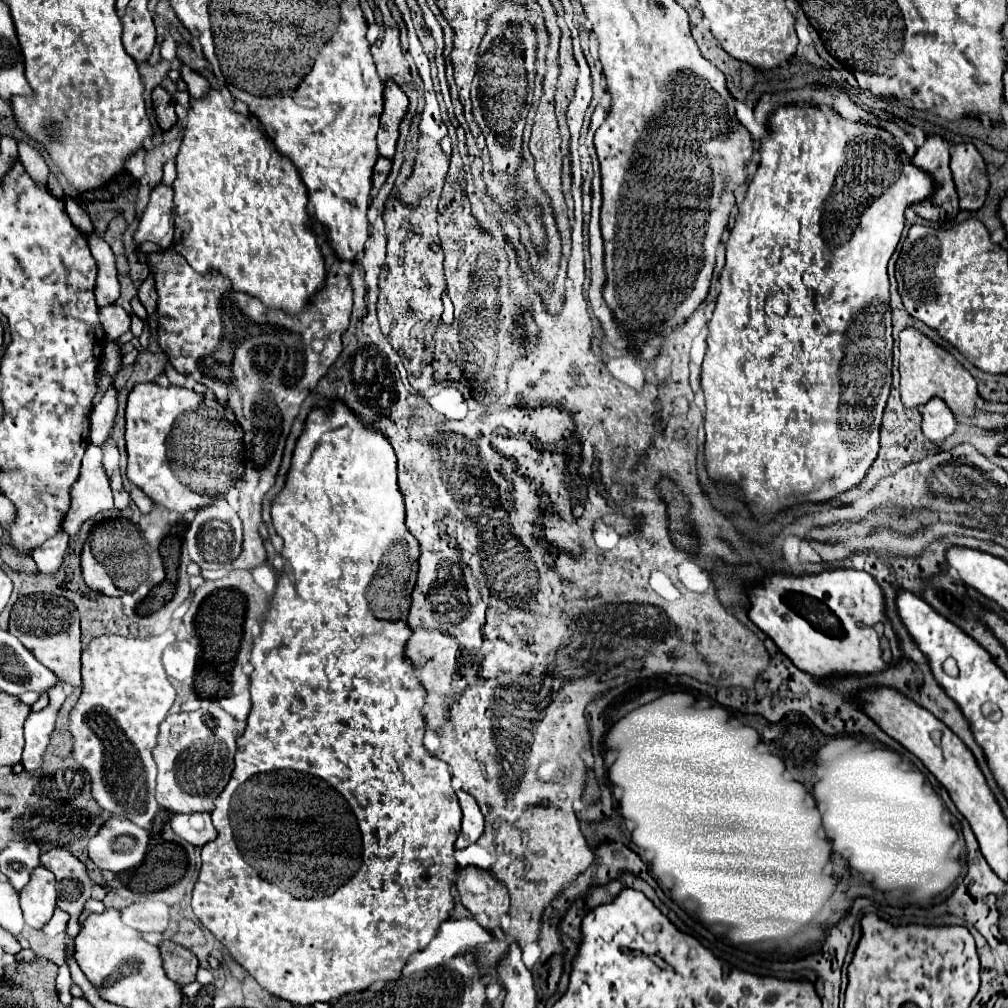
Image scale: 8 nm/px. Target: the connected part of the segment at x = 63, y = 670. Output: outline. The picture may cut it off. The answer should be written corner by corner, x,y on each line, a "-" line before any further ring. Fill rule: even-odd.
26,595
20,597
10,613
12,635
16,635
24,647
28,647
50,671
56,671
64,683
82,685
80,681
80,655
82,655
82,639
80,639
80,621
74,603
66,597
58,595

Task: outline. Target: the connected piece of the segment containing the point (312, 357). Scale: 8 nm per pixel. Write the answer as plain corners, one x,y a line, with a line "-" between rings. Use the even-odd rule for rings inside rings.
168,249
164,253
152,253
146,259
148,269
154,273
156,291
158,291
158,343
168,353
170,363
176,371
194,377
198,383
204,383
214,391
214,395
224,401
224,407
230,409
238,423
244,429
244,449
246,449
246,473
240,481
240,501
238,501
238,517
242,519
244,543
242,553
234,559
234,569
256,569
260,565
268,565
264,539
258,533
262,523
260,505
268,489
276,481
276,473
282,463
284,443
290,433
292,421
300,411
302,401
316,387
316,383
326,375
328,367
338,359
342,351
342,335
348,329
348,319
352,311
352,285
348,275
340,269
340,259
334,255
334,267
328,259
328,283
314,295
310,305
296,315
294,319
284,311
268,311
258,299
232,291
228,279
222,275
196,275
192,267
188,267
186,259
176,251
-
322,339
324,349
316,353
312,349
312,341

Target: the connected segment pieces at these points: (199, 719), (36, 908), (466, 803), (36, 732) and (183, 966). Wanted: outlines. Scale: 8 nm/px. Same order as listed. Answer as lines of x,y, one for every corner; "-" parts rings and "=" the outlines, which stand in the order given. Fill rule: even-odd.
204,701
198,711
174,713
160,723
158,743
152,757
158,765
156,801
172,813
212,811
214,799
228,785
234,769
236,739
244,733
246,723
230,717
216,701
=
40,865
32,871
28,887
20,893
20,907
24,921
34,929
42,929
50,921
56,907
56,881
46,867
=
458,791
456,795
460,799
460,807
464,813
462,831
456,839
456,849
464,849
464,847
476,843
480,839
480,835
484,833
484,815
480,813
480,807
472,795
468,795
466,791
=
52,687
52,691
48,691
48,697
50,705
38,713
30,713
24,723
24,735
26,735
24,757
22,757
24,771
40,769
42,757
46,753
46,747
50,745
50,735
56,725
56,715
66,699
62,687
=
164,941
160,945
160,951
164,955
164,969
172,981
186,985
196,979
198,957
190,949
186,949
174,941

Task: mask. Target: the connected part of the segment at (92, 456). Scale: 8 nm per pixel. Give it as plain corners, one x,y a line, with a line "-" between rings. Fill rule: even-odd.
88,445
82,457
80,475
70,489
70,509
62,527
68,535
76,535
86,519
112,507
112,489
102,467
102,451
96,445

